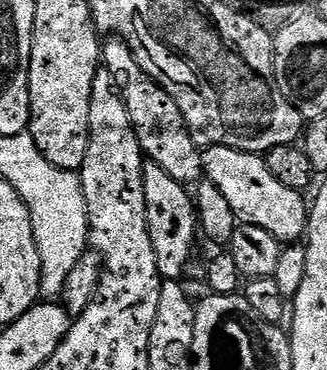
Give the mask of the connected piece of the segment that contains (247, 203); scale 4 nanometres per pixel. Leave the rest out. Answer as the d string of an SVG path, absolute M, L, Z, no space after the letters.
M213 145L202 152L201 158L205 177L215 183L219 191L223 191L240 224L263 227L263 231L271 231L271 235L283 243L297 243L306 236L310 210L307 201L304 201L306 198L291 187L283 187L283 183L279 183L279 179L267 171L264 156Z

